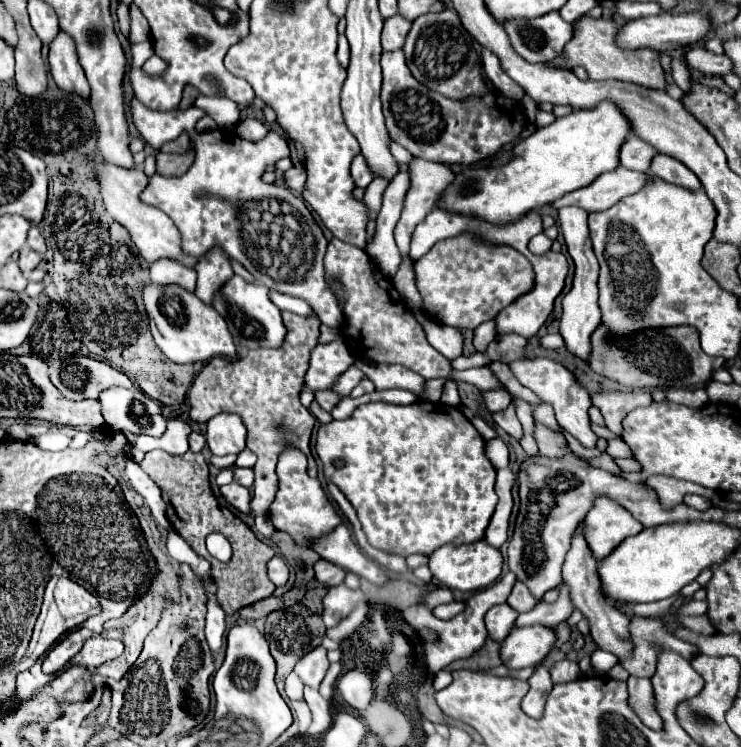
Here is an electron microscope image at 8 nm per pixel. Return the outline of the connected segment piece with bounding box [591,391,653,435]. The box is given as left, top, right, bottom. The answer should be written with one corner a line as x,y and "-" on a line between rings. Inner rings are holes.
619,391
619,393
599,393
593,395
593,405
599,407
599,411
605,417
605,425
615,433
623,433
623,419
627,413
631,413
637,407
651,405
651,393
649,391

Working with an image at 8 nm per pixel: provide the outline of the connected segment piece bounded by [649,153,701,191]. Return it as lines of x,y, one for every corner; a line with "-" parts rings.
663,153
655,155
655,159
651,161
651,167
649,167
649,173
667,183
685,187
685,189
693,189
693,191
701,189
701,183
693,175
693,171
689,171
681,161
671,159
669,155
663,155

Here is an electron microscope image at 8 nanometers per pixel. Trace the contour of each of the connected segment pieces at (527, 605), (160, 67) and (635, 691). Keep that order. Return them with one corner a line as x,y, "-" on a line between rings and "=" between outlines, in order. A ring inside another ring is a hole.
517,581
515,587
513,587
513,591
511,591
511,595
509,595
509,599
507,599
507,603
509,603
517,613
527,613
527,611
531,611
539,601
531,595
531,591
529,591
521,581
=
153,55
153,57
149,57
147,61
145,61
145,65
143,65
143,69
149,73
149,75
161,75
163,71
165,71
165,61
163,59
159,59
157,55
=
629,677
629,703
639,715
639,719
645,723
649,729
659,731
663,721
655,711
655,693
651,687
651,679
639,679
639,677

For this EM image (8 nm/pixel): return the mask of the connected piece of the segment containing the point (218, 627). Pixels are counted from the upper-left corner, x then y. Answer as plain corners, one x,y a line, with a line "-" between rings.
211,581
205,583
207,595
209,595
209,603
207,603
207,627
205,627
205,635
207,635
207,643
211,647
213,653
217,653
223,645
223,633
225,633
225,613
219,607
217,599
215,599
215,587

